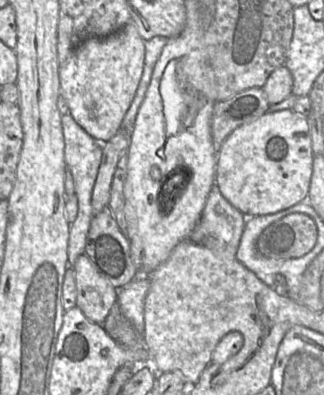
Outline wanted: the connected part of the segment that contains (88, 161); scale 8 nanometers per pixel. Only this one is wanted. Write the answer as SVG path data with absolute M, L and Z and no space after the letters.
M71 114L62 116L62 127L65 141L65 161L68 169L72 173L75 184L75 193L78 199L78 215L76 220L70 226L68 244L68 264L73 268L77 258L85 253L86 238L91 225L91 220L94 216L92 212L91 198L102 160L103 144L97 142L90 136L74 120Z

